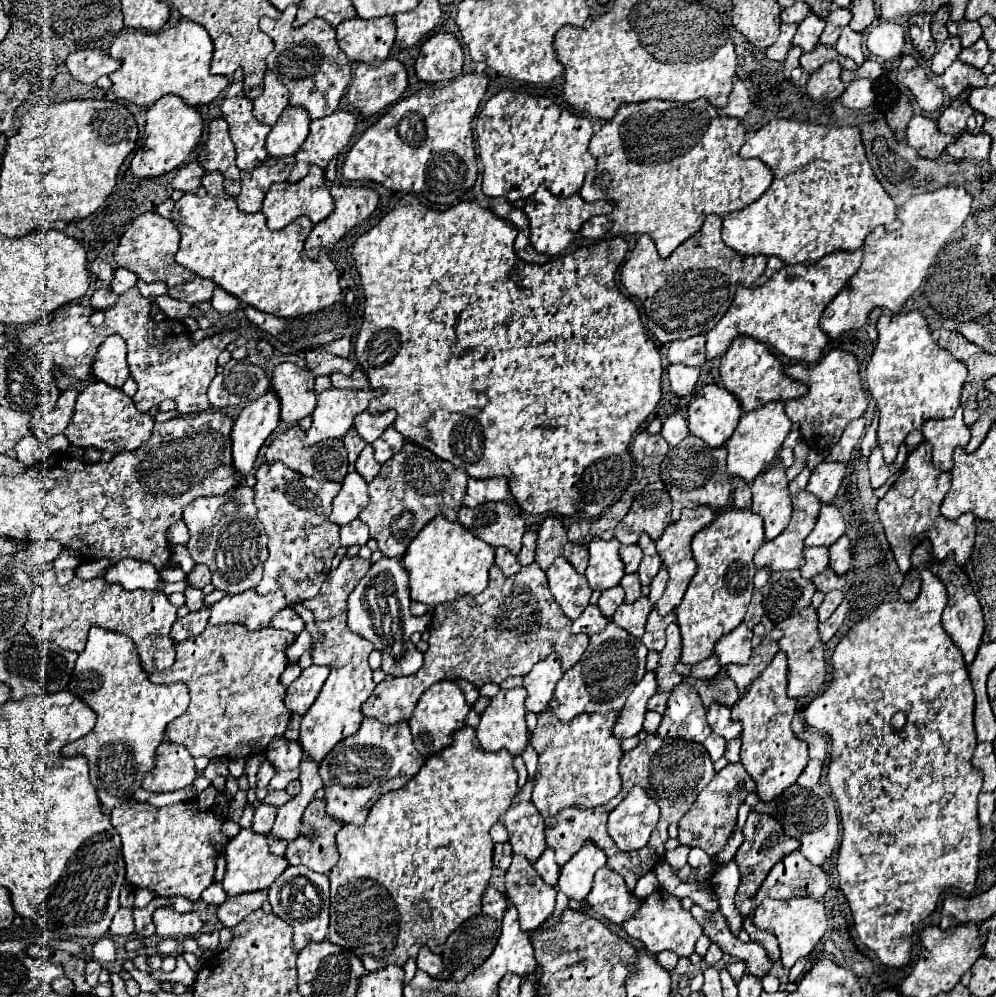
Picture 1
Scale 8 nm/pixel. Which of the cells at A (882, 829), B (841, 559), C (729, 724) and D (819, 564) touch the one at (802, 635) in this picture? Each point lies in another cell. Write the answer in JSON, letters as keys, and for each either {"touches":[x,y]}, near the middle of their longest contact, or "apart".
{"A":{"touches":[827,686]},"B":"apart","C":"apart","D":"apart"}

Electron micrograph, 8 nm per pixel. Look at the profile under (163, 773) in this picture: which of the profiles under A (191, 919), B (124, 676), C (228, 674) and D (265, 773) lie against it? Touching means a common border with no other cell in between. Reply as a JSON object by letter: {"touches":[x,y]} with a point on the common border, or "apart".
{"A":"apart","B":{"touches":[153,761]},"C":{"touches":[183,745]},"D":"apart"}

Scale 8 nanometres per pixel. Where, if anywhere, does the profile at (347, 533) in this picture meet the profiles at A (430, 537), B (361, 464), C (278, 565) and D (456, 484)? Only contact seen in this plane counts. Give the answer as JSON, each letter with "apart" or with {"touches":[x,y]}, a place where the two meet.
{"A":"apart","B":"apart","C":{"touches":[339,536]},"D":{"touches":[366,526]}}

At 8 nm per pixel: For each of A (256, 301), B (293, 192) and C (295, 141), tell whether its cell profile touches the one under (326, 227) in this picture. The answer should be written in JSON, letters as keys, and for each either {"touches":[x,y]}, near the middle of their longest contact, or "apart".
{"A":{"touches":[319,248]},"B":{"touches":[333,205]},"C":"apart"}

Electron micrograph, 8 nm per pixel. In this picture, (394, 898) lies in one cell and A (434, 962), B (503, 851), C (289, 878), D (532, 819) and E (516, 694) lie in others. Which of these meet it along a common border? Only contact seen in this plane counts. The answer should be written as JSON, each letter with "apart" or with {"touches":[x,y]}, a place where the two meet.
{"A":{"touches":[429,949]},"B":{"touches":[492,855]},"C":{"touches":[329,900]},"D":{"touches":[509,806]},"E":{"touches":[488,749]}}

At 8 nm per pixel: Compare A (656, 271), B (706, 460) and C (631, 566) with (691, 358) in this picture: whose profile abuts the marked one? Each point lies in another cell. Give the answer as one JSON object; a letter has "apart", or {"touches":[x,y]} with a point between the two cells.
{"A":{"touches":[688,337]},"B":"apart","C":"apart"}

